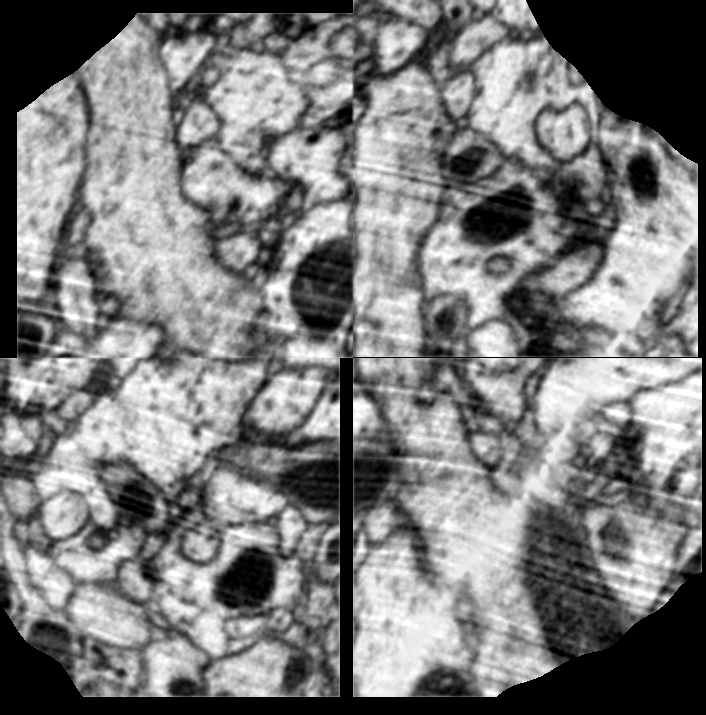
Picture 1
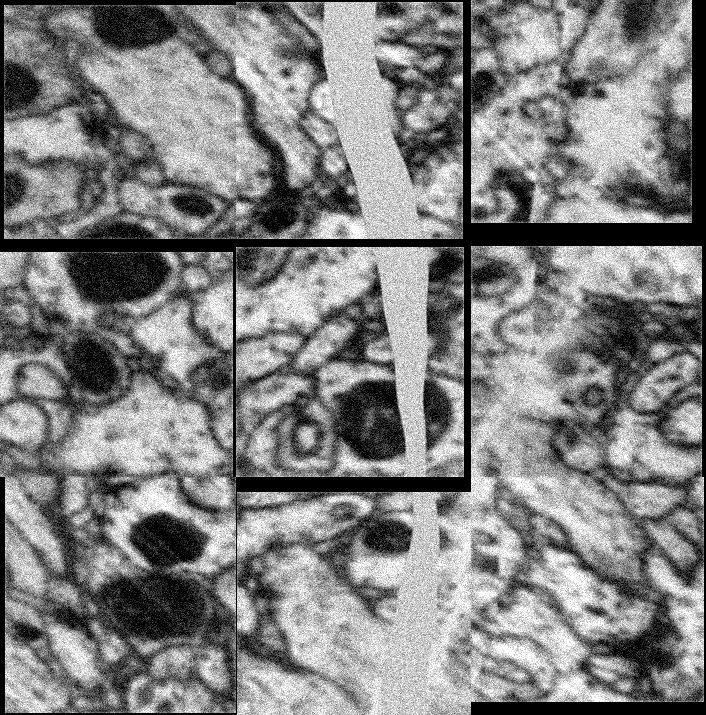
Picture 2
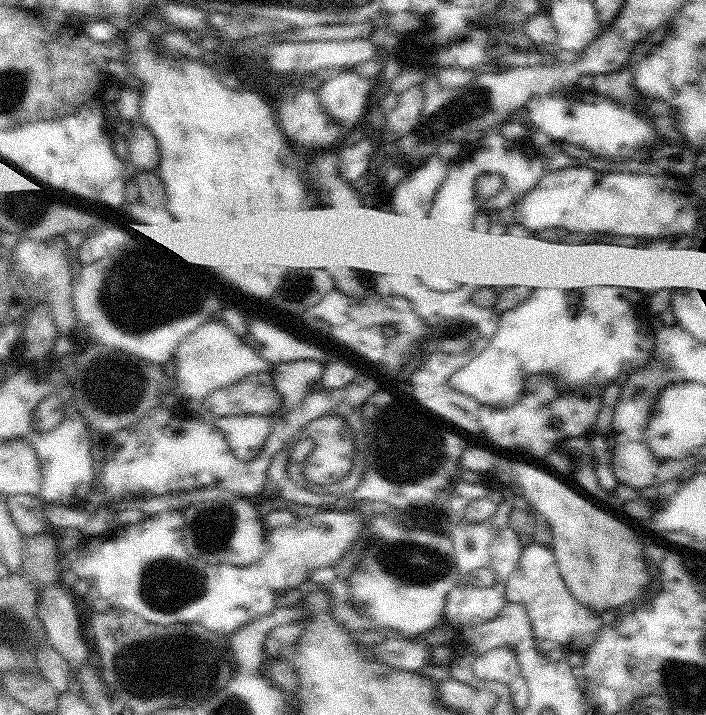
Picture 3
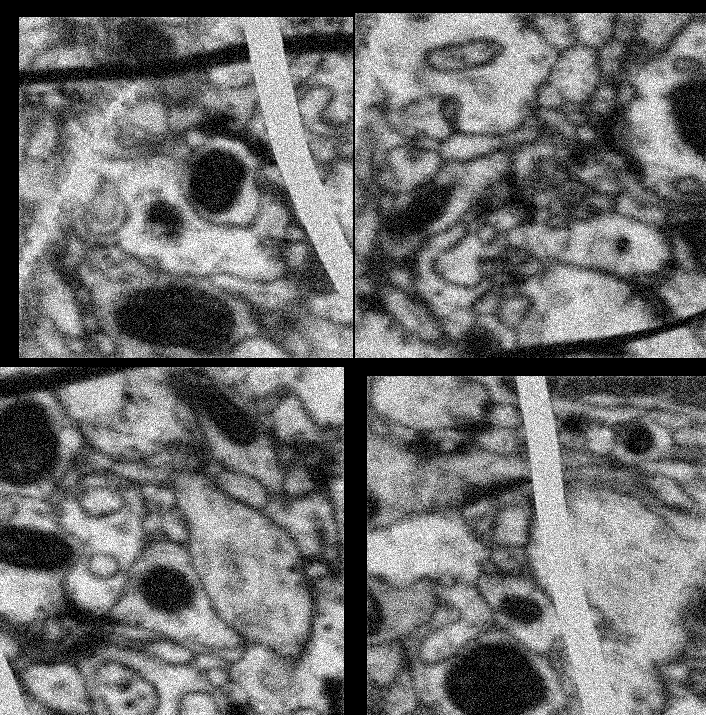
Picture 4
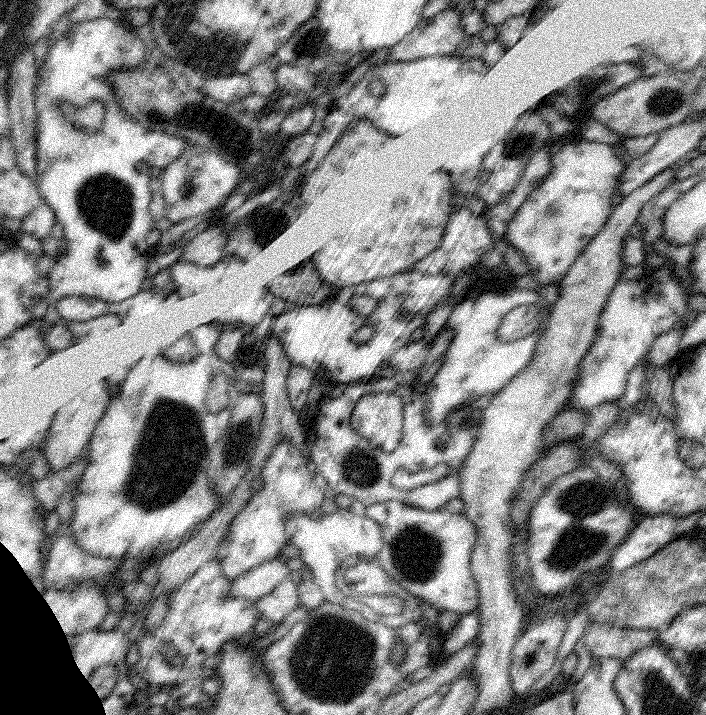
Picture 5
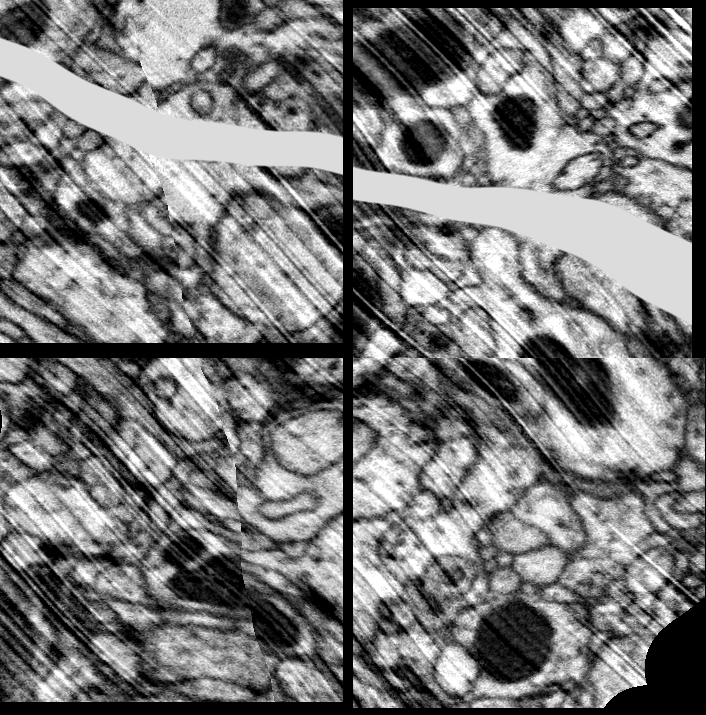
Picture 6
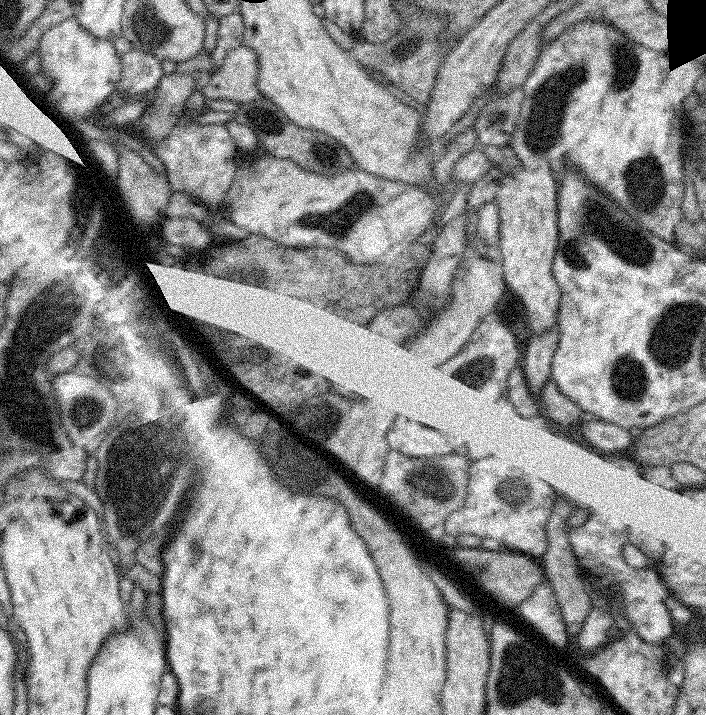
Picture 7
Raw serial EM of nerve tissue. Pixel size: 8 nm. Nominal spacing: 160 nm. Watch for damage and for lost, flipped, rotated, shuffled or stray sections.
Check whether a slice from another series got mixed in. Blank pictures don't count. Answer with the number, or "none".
7

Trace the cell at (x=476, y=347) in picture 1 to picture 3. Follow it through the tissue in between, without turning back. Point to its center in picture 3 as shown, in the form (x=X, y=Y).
(x=452, y=211)

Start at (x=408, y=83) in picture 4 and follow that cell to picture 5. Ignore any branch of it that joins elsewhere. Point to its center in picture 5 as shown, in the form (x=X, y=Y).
(x=98, y=193)

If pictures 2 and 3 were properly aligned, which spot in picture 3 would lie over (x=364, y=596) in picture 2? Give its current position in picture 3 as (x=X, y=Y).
(x=399, y=634)

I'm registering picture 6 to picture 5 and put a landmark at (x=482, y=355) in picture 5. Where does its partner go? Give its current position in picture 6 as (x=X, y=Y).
(x=200, y=398)

